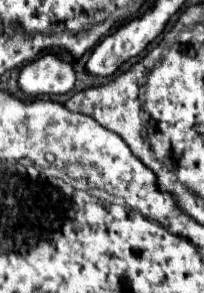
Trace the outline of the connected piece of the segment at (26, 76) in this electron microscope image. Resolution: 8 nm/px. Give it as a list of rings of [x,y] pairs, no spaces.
[[[52,52],[42,54],[28,62],[18,78],[20,88],[28,96],[66,94],[74,88],[74,82],[76,82],[74,66]]]

